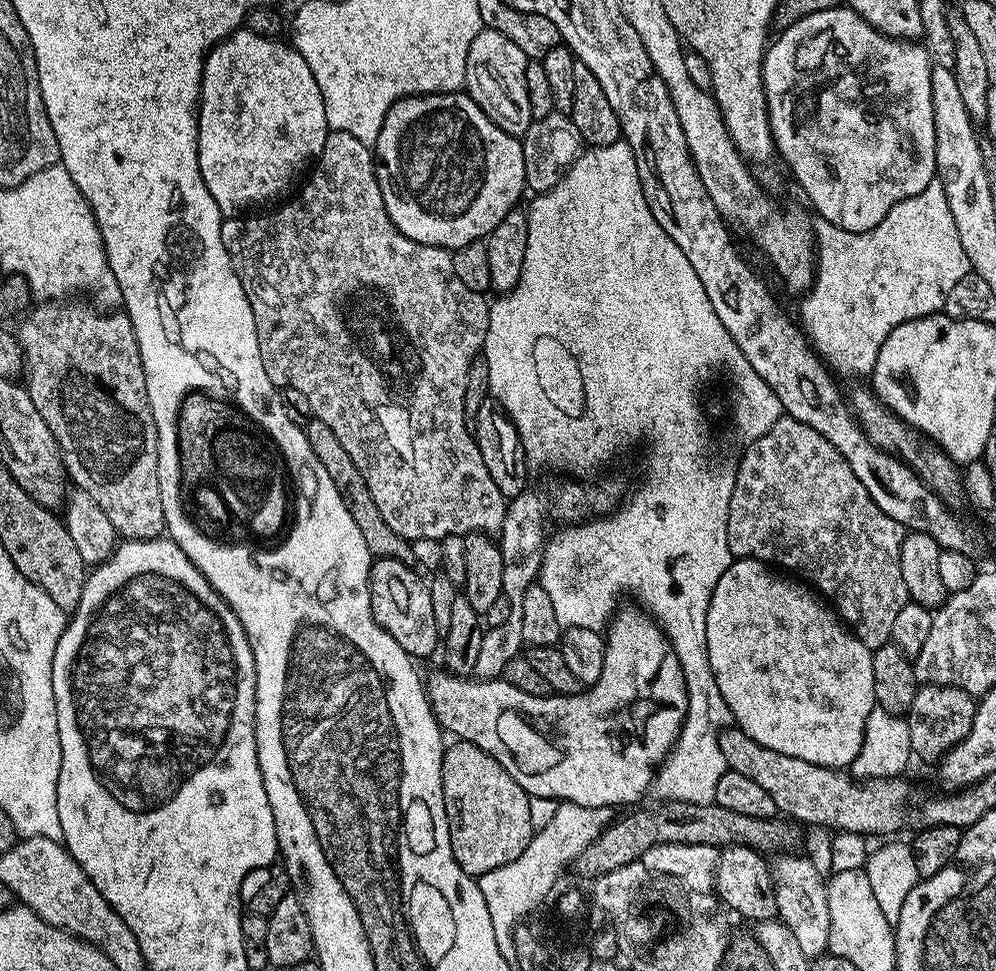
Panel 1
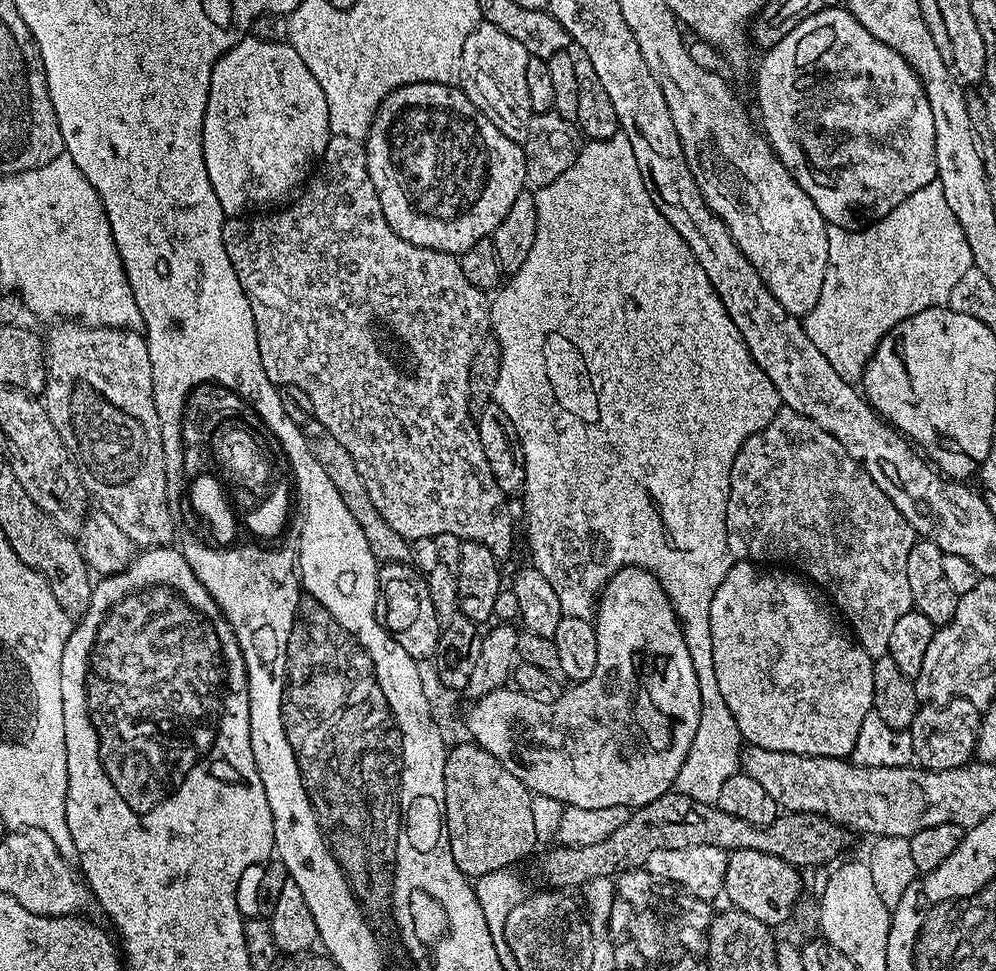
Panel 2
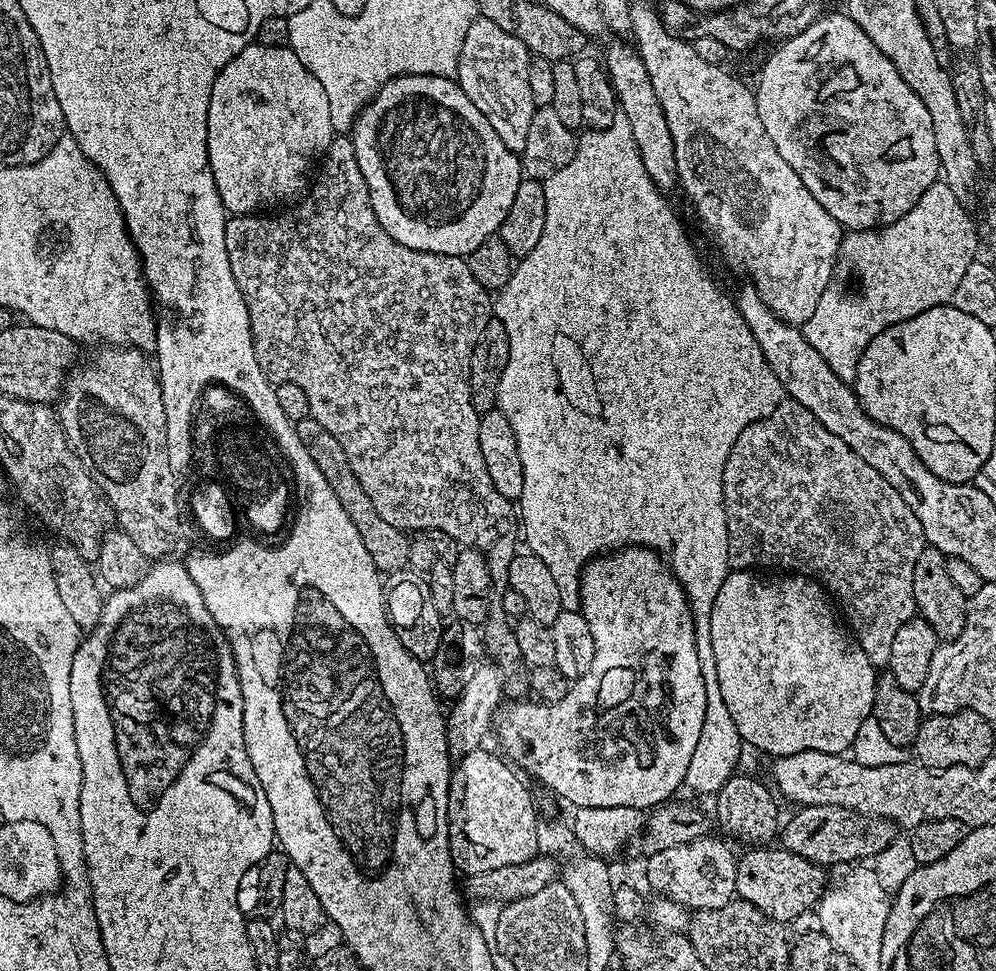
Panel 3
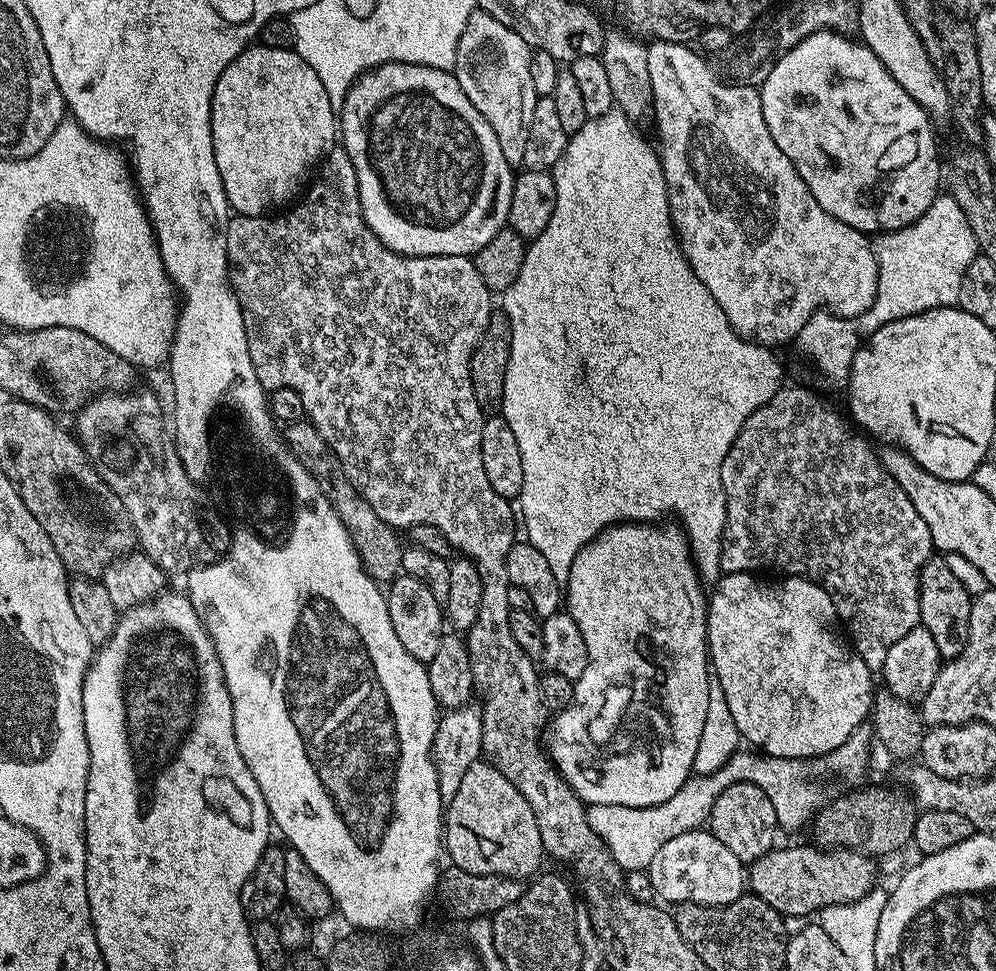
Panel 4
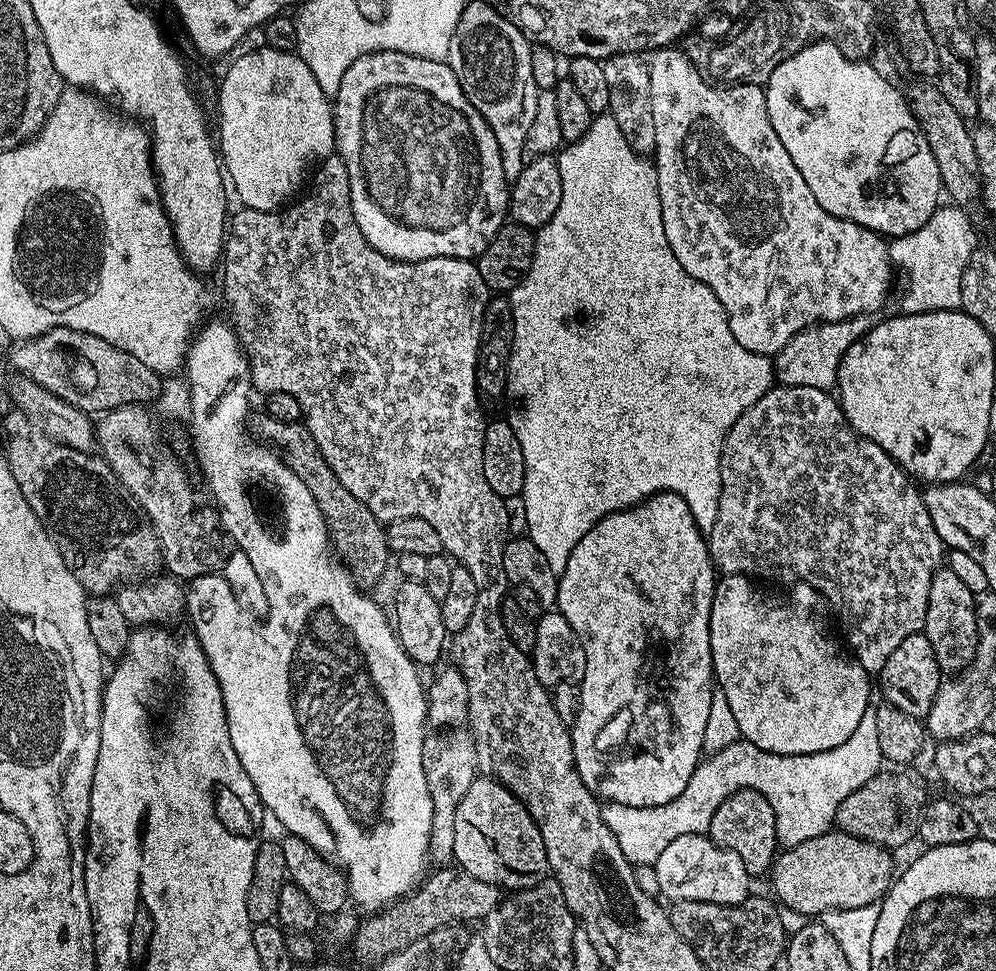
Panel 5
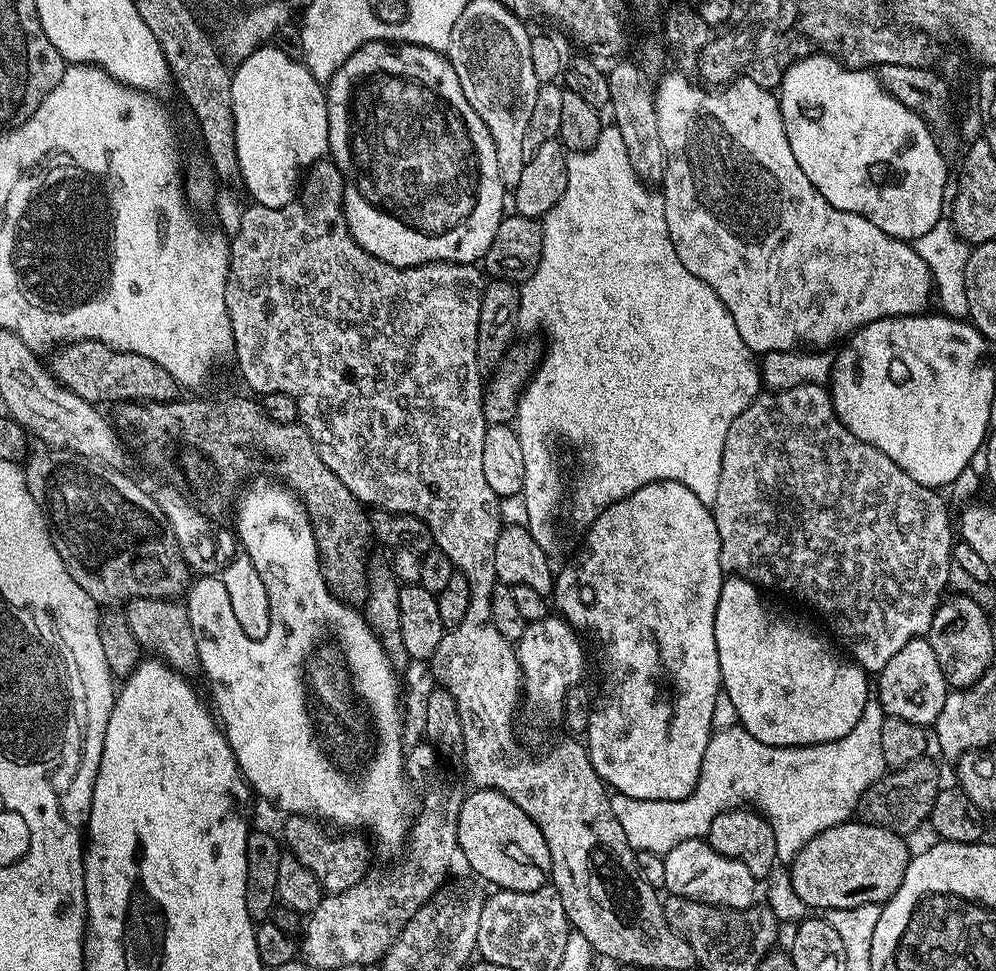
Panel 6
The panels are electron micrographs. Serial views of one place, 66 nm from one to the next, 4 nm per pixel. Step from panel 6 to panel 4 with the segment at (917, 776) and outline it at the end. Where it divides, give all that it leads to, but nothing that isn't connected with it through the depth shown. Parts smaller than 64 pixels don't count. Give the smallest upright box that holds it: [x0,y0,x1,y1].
[810,788,918,858]

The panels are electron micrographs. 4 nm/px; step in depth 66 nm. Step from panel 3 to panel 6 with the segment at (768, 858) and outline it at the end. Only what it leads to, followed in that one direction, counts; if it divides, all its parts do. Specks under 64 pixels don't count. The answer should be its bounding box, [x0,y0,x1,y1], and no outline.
[791,822,910,910]

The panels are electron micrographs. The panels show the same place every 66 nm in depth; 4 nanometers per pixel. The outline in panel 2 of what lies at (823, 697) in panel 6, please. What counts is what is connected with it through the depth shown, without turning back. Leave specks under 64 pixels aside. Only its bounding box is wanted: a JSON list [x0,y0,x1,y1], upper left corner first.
[710,562,874,757]

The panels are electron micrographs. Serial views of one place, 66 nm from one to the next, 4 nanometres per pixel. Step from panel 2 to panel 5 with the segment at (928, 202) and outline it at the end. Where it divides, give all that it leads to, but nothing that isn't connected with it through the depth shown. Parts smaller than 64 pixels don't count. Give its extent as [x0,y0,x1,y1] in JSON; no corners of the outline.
[774,206,978,390]

